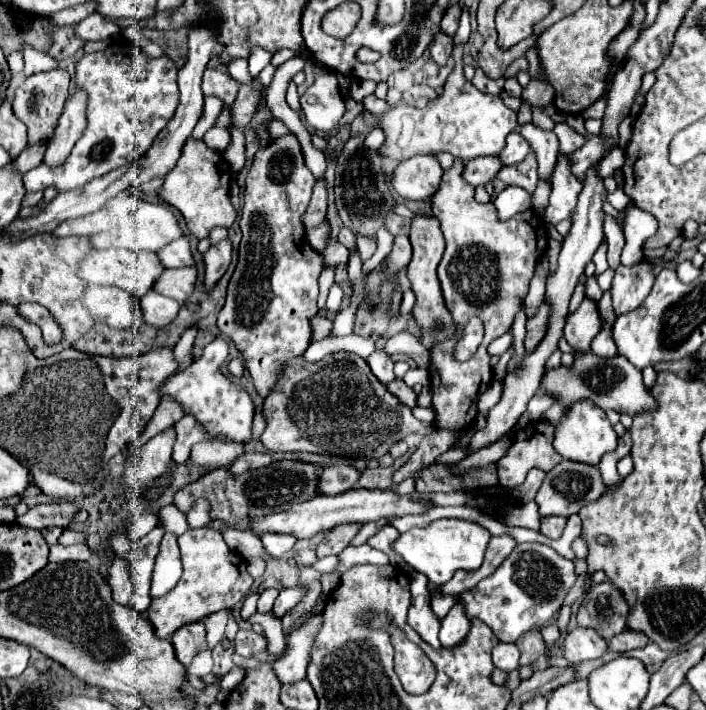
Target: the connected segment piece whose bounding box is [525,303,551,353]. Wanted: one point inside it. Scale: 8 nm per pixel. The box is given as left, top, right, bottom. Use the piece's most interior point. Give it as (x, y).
(537, 327)

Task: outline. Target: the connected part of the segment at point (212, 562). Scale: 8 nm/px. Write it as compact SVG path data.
M215 529L185 531L179 537L179 549L181 549L181 561L183 561L183 575L179 583L165 597L153 599L147 611L157 637L163 637L163 639L169 639L185 623L195 623L215 611L231 609L249 593L253 585L253 579L247 573L245 559L235 555L227 547L219 531Z

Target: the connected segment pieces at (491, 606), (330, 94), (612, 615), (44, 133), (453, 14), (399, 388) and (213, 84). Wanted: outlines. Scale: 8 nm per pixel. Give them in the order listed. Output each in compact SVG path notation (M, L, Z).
M521 543L493 575L479 581L479 585L471 591L459 595L457 601L465 601L467 617L485 621L499 641L515 643L521 635L533 629L541 629L555 619L575 579L577 575L573 561L563 559L547 545Z
M333 73L319 75L301 95L301 109L309 127L319 131L335 131L339 127L339 119L345 113L337 77Z
M603 581L599 585L591 585L587 591L577 613L577 623L581 627L599 631L599 635L609 641L613 635L625 629L627 613L629 607L621 591L609 581Z
M53 69L47 73L35 73L31 75L17 91L13 97L13 113L17 115L17 119L21 119L27 125L29 131L29 143L37 143L37 141L45 141L51 139L53 129L57 125L57 119L63 111L63 105L69 97L69 73L63 69Z
M451 5L441 21L441 29L447 33L447 35L455 35L457 31L457 25L459 25L459 15L461 15L461 7L459 5Z
M389 383L387 389L405 405L415 405L417 401L417 393L411 387L407 387L405 383Z
M205 71L203 75L203 91L205 95L215 95L223 101L225 109L233 107L233 101L239 91L239 81L231 79L231 75L223 71Z

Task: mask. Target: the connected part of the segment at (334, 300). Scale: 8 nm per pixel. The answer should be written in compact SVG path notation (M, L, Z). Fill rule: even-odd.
M335 283L329 291L329 297L327 297L327 311L337 313L341 309L341 299L343 299L343 289Z

